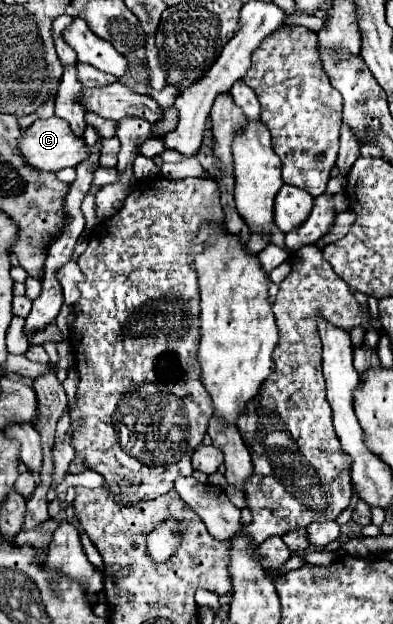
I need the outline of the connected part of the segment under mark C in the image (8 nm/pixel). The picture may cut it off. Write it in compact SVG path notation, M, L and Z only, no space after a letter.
M51 116L47 120L35 120L35 124L31 124L29 128L21 130L19 136L19 150L25 156L25 160L37 168L37 170L47 170L47 172L55 172L61 168L69 168L69 166L77 166L79 162L83 162L87 158L87 146L83 140L79 140L71 128L67 128L65 120L59 120L57 116Z

